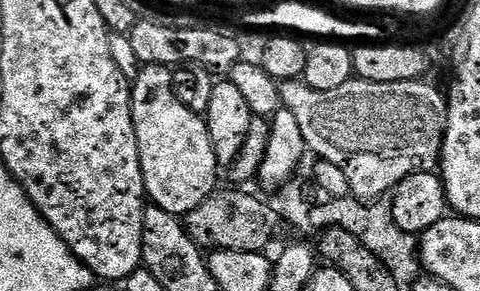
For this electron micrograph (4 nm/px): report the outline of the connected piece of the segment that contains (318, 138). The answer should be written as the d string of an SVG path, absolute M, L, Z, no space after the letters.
M356 77L340 87L320 91L305 80L284 81L278 86L285 109L296 115L306 148L327 165L335 165L347 175L351 194L359 200L374 201L389 194L412 174L433 172L441 162L443 135L447 119L447 98L428 81L372 83Z

